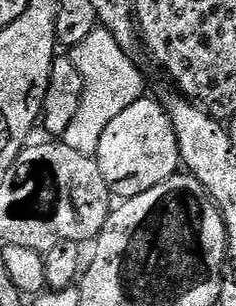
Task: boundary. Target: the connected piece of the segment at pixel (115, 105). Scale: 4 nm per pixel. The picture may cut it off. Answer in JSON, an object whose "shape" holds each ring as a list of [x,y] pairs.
{"shape":[[[104,29],[95,30],[91,37],[79,41],[79,45],[72,48],[71,57],[75,61],[75,69],[83,73],[83,101],[71,125],[67,125],[63,141],[78,153],[93,157],[99,149],[99,141],[103,141],[103,129],[107,129],[107,125],[127,109],[127,105],[135,105],[135,101],[146,94],[145,79],[133,64],[134,56],[124,51],[112,33]]]}

